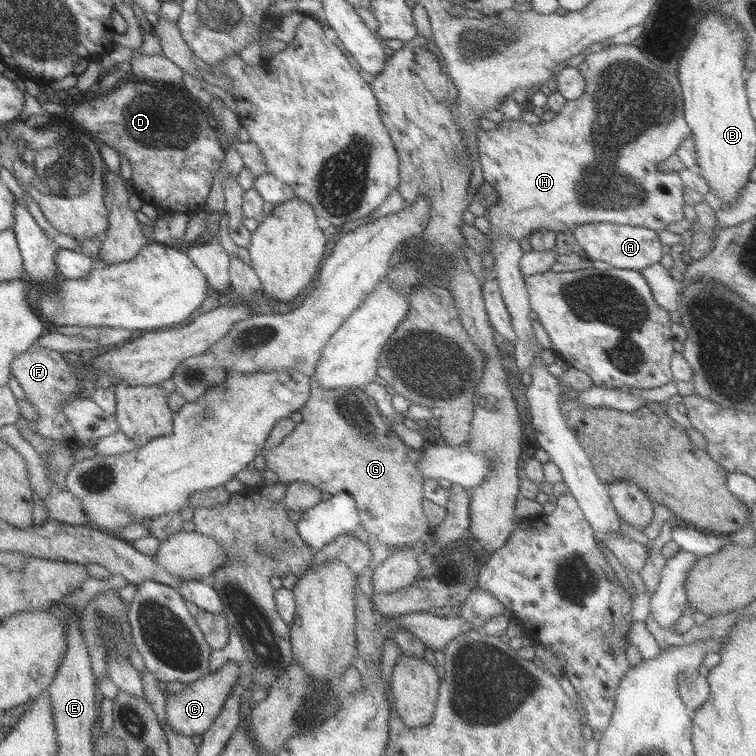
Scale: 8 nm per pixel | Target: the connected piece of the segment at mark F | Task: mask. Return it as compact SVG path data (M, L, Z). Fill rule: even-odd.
M33 343L28 349L14 356L10 362L10 372L21 385L25 393L25 400L33 406L37 412L37 419L32 420L35 424L35 434L43 439L51 439L63 442L63 437L74 436L71 425L62 415L60 404L71 399L87 397L83 389L77 384L77 379L69 373L67 362L59 356L60 353Z

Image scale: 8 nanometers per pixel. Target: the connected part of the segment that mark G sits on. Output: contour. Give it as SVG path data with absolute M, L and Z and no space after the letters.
M313 377L309 379L307 400L298 410L301 421L295 423L293 430L264 455L264 468L277 475L279 484L302 482L314 486L321 493L321 501L335 494L349 494L355 502L358 525L367 533L367 546L371 550L368 569L373 570L387 558L391 550L414 544L420 536L430 532L421 506L424 480L416 471L416 463L405 455L406 446L376 411L373 400L369 400L362 389L322 389Z

